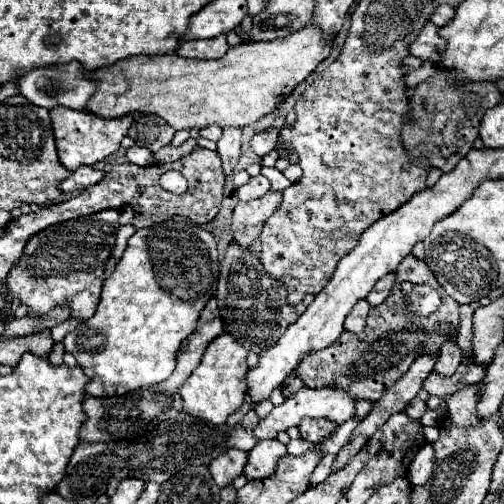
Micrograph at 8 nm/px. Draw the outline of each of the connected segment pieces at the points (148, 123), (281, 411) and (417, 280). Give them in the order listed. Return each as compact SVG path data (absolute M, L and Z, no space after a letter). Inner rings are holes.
M133 112L133 124L129 128L129 138L137 146L145 146L151 152L157 152L171 142L173 134L175 130L163 118L157 118L155 114L151 116L145 112Z
M301 388L299 392L295 392L293 396L289 396L283 404L275 406L255 428L253 428L253 436L257 440L265 440L265 438L277 438L279 432L287 432L291 426L299 426L303 418L325 418L331 420L335 424L343 424L349 418L353 418L355 412L355 400L351 396L347 396L345 392L337 390L337 388L321 388L321 390L311 390L311 388Z
M405 256L405 260L397 266L397 280L409 280L413 284L431 284L437 292L441 292L441 286L433 278L433 272L425 266L423 260L417 260L415 256Z

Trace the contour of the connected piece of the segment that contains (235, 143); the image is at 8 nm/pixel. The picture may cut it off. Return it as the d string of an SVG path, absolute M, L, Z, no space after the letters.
M225 128L223 138L217 142L217 154L223 162L225 176L231 176L235 172L237 160L239 160L239 148L241 148L241 128Z

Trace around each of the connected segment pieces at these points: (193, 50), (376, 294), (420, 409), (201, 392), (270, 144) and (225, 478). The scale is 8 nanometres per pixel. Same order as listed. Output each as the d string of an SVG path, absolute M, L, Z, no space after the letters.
M225 34L217 36L217 38L209 38L209 40L189 40L185 44L181 44L177 48L177 54L179 56L187 56L187 58L205 58L205 60L211 60L211 58L221 58L225 52L227 52L227 40L225 40Z
M389 272L387 276L383 276L383 278L373 286L373 290L367 294L369 304L371 304L371 306L381 304L381 302L389 296L389 292L391 292L393 286L395 286L395 272Z
M413 398L413 402L409 402L409 406L405 408L405 414L409 414L409 418L413 418L413 420L419 420L425 410L427 410L425 402L419 398Z
M221 334L209 344L203 352L203 358L199 366L193 370L193 374L187 378L187 382L181 386L179 394L183 398L183 410L191 416L197 416L201 420L213 422L217 426L225 424L227 416L233 414L245 398L245 374L247 368L247 350L229 334Z
M275 126L257 132L257 134L251 138L251 148L253 148L253 152L255 152L257 156L265 156L265 154L269 154L269 152L275 148L277 134L279 134L279 130L277 130Z
M229 448L229 450L223 452L221 456L217 456L217 458L209 464L209 470L211 470L211 476L213 476L215 484L217 484L219 488L231 486L233 480L243 474L245 462L247 462L247 452L235 450L235 448Z

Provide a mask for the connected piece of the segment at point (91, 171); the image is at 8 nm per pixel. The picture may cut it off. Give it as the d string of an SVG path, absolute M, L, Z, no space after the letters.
M79 166L67 180L61 182L59 188L63 192L79 192L79 190L85 190L85 188L97 184L103 176L105 176L103 170L97 170L93 166Z

